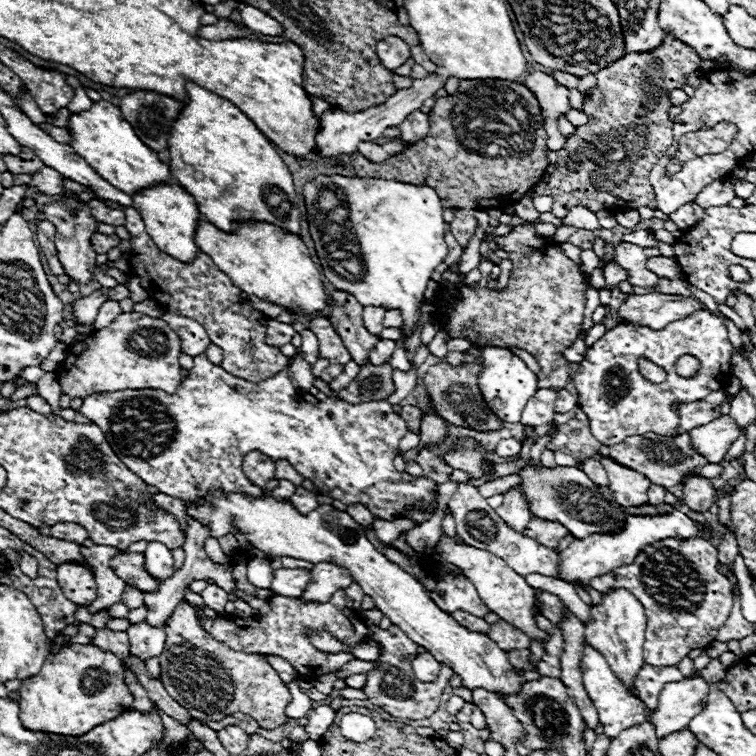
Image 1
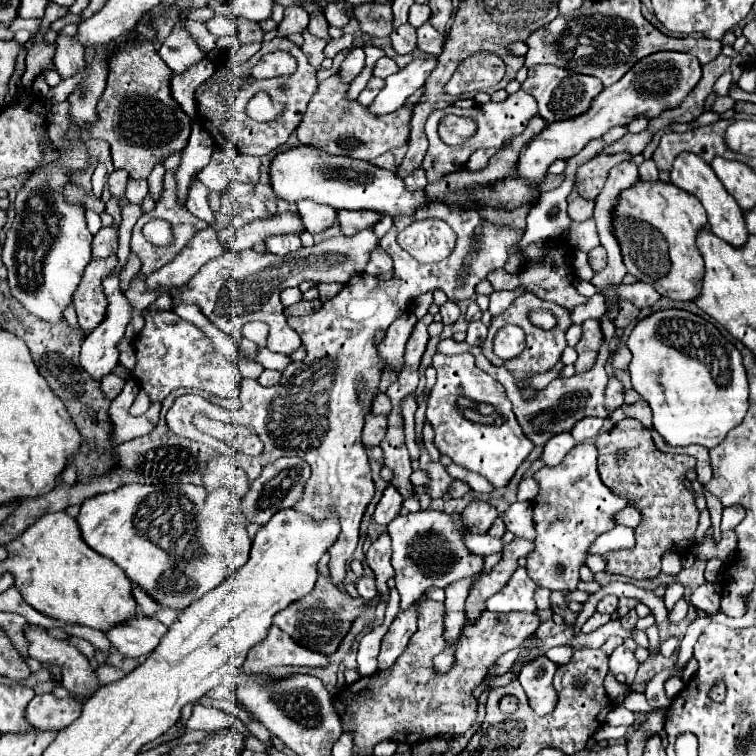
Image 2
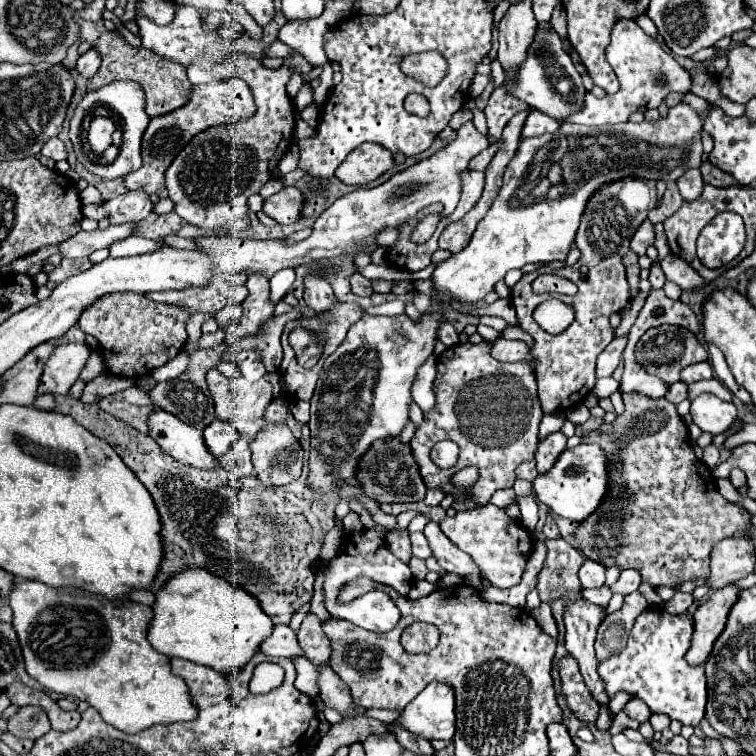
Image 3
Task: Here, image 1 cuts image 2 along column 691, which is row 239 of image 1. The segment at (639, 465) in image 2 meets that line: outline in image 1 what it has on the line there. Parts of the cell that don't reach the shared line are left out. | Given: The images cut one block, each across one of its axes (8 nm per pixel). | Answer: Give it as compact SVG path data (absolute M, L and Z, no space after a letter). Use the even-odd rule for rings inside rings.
M456 208L454 210L454 220L450 224L450 232L454 234L456 242L462 248L468 246L468 240L474 236L476 226L478 226L478 222L474 218L474 210L470 210L470 208L468 210L464 210L464 208ZM516 226L514 232L492 240L508 252L508 260L512 262L508 286L504 290L492 290L466 284L466 276L458 272L460 264L456 262L438 282L432 302L436 308L434 316L442 316L436 320L448 330L450 338L464 338L480 348L520 348L530 352L538 360L542 374L548 376L538 378L538 388L564 388L572 378L572 368L562 352L570 348L580 334L586 280L558 244L550 240L546 240L548 244L540 244L534 226Z

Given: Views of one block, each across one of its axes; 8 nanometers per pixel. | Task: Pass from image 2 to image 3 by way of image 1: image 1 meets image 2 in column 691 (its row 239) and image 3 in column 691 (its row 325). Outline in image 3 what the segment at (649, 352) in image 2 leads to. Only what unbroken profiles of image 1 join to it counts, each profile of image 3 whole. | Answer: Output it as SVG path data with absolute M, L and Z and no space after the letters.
M700 394L696 400L692 400L690 414L702 432L722 434L734 422L736 406L716 398L714 394Z

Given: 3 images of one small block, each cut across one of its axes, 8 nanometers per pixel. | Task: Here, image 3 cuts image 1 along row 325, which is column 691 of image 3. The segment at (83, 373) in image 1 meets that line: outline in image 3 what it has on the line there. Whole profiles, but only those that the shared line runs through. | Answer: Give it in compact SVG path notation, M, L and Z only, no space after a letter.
M676 104L674 108L668 110L668 116L666 118L660 118L656 124L650 124L650 122L640 122L640 124L634 124L634 122L622 122L622 124L612 124L612 126L580 126L580 124L562 124L560 130L556 134L544 134L544 136L538 136L538 138L522 138L518 150L516 150L516 156L510 160L510 164L506 166L506 172L504 172L504 184L502 184L502 190L498 194L498 198L494 200L492 208L488 210L488 214L478 222L474 234L472 234L472 240L470 244L458 252L458 254L452 254L448 260L440 262L436 268L434 268L434 274L432 274L432 284L434 284L434 290L438 292L438 296L444 296L448 300L448 304L454 304L454 302L460 302L460 304L470 304L472 300L484 300L484 296L488 292L494 290L496 282L502 280L506 276L508 270L514 270L514 268L522 268L530 262L552 262L552 260L560 260L564 262L564 258L568 256L568 250L574 242L574 234L578 230L578 224L580 224L580 216L584 212L584 206L590 198L590 194L600 188L602 184L606 182L612 182L612 180L618 180L618 178L624 178L624 176L638 176L638 178L650 178L650 180L678 180L682 176L682 172L690 170L690 168L700 168L702 164L702 142L700 142L700 132L702 132L702 118L698 116L698 112L694 112L690 106L686 104Z

